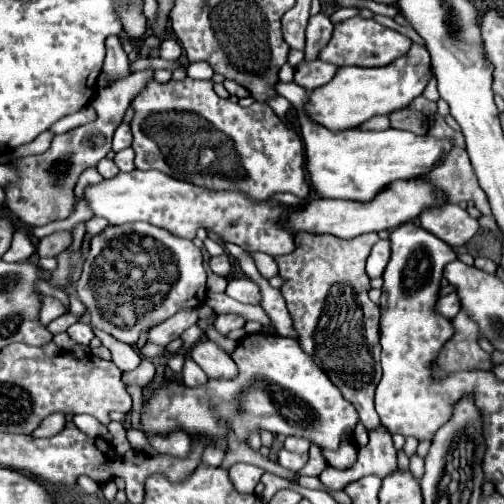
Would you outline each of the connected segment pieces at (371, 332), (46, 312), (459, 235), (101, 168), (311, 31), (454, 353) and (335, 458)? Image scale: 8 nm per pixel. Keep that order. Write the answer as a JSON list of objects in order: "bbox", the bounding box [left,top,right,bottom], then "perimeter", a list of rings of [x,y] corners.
[{"bbox":[275,232,381,432],"perimeter":[[[297,232],[295,250],[275,258],[279,276],[285,280],[281,292],[293,326],[299,332],[303,352],[329,376],[343,398],[355,406],[359,422],[367,432],[381,426],[373,406],[373,394],[381,380],[379,306],[367,296],[371,286],[369,276],[365,274],[365,260],[377,240],[377,234],[341,240],[331,234]]]},{"bbox":[41,296,67,324],"perimeter":[[[43,296],[41,300],[43,300],[43,306],[41,306],[41,324],[49,324],[51,320],[55,320],[57,316],[67,312],[67,308],[59,300],[55,300],[51,296]]]},{"bbox":[419,204,479,248],"perimeter":[[[447,204],[443,208],[425,210],[419,216],[419,222],[425,230],[429,230],[453,248],[467,244],[479,230],[479,220],[471,218],[467,210],[463,210],[459,204]]]},{"bbox":[97,158,119,179],"perimeter":[[[103,158],[99,164],[97,164],[97,170],[104,179],[113,178],[119,172],[119,168],[116,166],[113,160]]]},{"bbox":[305,14,333,60],"perimeter":[[[327,14],[311,16],[307,26],[307,46],[305,46],[305,60],[317,60],[319,52],[327,46],[333,32],[333,24]]]},{"bbox":[435,312,491,376],"perimeter":[[[459,312],[453,318],[455,336],[447,342],[443,352],[437,358],[435,372],[437,376],[447,376],[457,370],[491,370],[491,354],[479,346],[479,326],[465,312]]]},{"bbox":[321,432,357,470],"perimeter":[[[353,432],[343,436],[343,444],[339,444],[337,450],[321,450],[325,462],[337,470],[347,470],[357,460],[357,444],[353,438]]]}]

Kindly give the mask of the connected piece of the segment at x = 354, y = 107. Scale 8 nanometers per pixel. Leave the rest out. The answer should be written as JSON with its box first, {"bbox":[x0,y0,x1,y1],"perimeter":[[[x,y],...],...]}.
{"bbox":[307,44,431,132],"perimeter":[[[413,44],[405,56],[393,60],[393,64],[387,64],[387,66],[379,66],[379,68],[343,66],[339,68],[337,76],[329,84],[313,90],[311,102],[307,104],[307,114],[317,124],[325,126],[331,132],[357,128],[373,116],[407,108],[417,96],[423,94],[429,80],[431,80],[429,52],[421,44]]]}

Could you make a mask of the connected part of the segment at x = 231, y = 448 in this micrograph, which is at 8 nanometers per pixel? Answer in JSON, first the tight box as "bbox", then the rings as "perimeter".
{"bbox":[221,434,295,480],"perimeter":[[[231,434],[229,438],[227,438],[227,454],[225,454],[225,458],[223,458],[223,462],[221,462],[221,468],[231,468],[233,466],[233,462],[247,462],[247,464],[255,464],[255,466],[259,466],[259,468],[263,468],[263,470],[267,470],[267,472],[273,472],[273,474],[277,474],[277,476],[281,476],[281,478],[285,478],[285,480],[291,480],[293,476],[295,476],[295,472],[289,472],[289,470],[285,470],[283,466],[279,466],[279,464],[275,464],[275,462],[271,462],[269,458],[263,458],[259,452],[255,452],[247,442],[239,442],[239,440],[235,440],[237,436],[235,434]]]}

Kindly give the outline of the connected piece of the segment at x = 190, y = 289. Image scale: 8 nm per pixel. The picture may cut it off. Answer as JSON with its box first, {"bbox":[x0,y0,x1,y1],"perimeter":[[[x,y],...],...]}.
{"bbox":[77,222,207,346],"perimeter":[[[131,222],[123,226],[107,226],[101,234],[93,236],[89,256],[83,264],[83,274],[77,284],[79,300],[91,314],[93,326],[115,336],[117,340],[135,346],[143,328],[161,324],[183,308],[193,308],[205,300],[207,272],[203,268],[201,250],[191,242],[173,236],[171,232],[147,222]]]}

